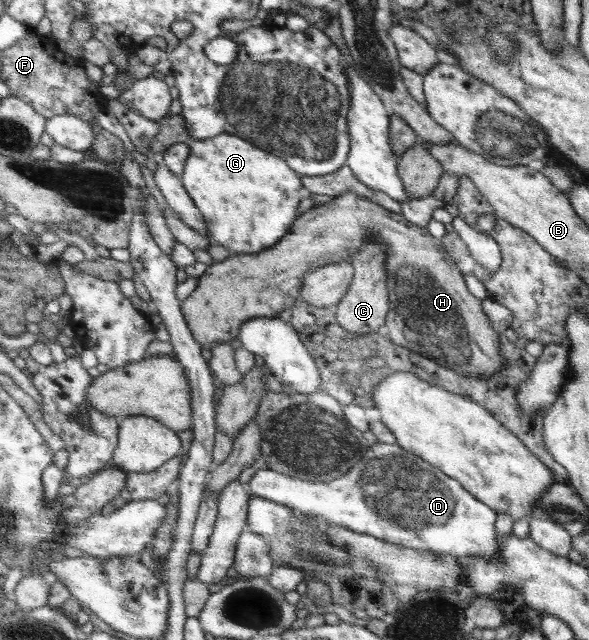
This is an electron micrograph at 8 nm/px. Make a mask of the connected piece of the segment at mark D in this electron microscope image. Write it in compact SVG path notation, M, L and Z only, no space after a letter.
M378 441L371 444L363 456L344 476L330 482L310 482L267 467L254 472L248 485L255 496L282 503L297 513L313 515L330 525L346 527L391 542L398 548L428 551L442 556L452 555L456 558L474 556L493 560L494 555L498 555L498 510L470 494L457 479L450 478L445 471L398 444Z

